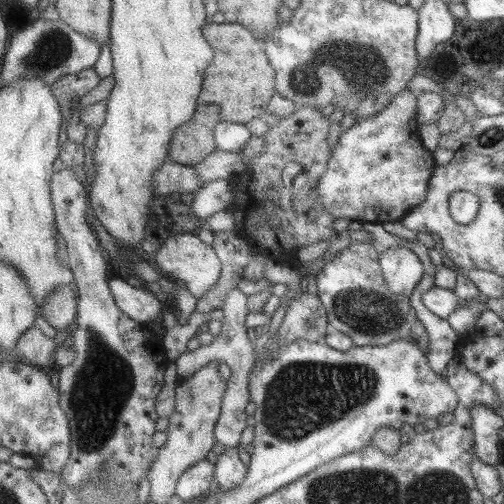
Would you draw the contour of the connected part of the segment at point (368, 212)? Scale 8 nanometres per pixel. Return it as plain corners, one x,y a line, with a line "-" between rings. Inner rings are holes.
405,88
385,108
355,120
351,127
340,132
339,139
330,149
327,167
317,181
317,200
326,214
335,219
382,224
400,221
413,206
425,200
427,183
435,164
432,151
427,150
418,137
418,125
415,121
416,94

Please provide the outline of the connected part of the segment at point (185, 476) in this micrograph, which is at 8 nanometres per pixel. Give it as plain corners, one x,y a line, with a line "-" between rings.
206,459
193,463
177,479
174,494
183,502
191,501
194,498
201,499
208,492
209,486
211,486
213,474
214,464

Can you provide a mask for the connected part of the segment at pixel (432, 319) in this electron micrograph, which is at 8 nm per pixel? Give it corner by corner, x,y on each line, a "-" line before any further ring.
424,274
410,296
407,304
415,310
419,322
427,330
427,340
429,340
426,360
431,371
437,375
446,369
446,365
456,355
456,345
458,342
458,332
455,332
444,318
435,316
422,304
423,292
435,286
433,278

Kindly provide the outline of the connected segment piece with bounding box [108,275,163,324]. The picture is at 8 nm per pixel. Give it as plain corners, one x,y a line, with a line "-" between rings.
123,276
108,281
108,288
113,296
115,305
131,320
149,324
157,321
163,312
161,295
145,292
127,284

